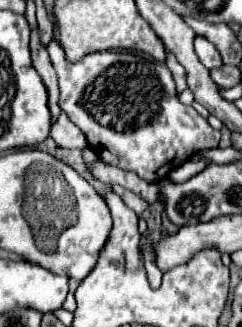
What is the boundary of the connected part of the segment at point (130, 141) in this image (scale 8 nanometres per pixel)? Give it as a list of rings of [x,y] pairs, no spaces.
[[[52,46],[48,54],[58,74],[58,104],[62,112],[66,112],[66,116],[84,132],[90,150],[94,150],[102,162],[122,170],[136,172],[140,178],[148,182],[160,182],[168,176],[168,172],[172,172],[182,162],[190,160],[196,152],[218,148],[220,132],[214,130],[192,106],[188,108],[178,100],[168,66],[156,60],[146,60],[134,52],[104,50],[88,54],[78,62],[66,62],[64,52],[58,46]]]

